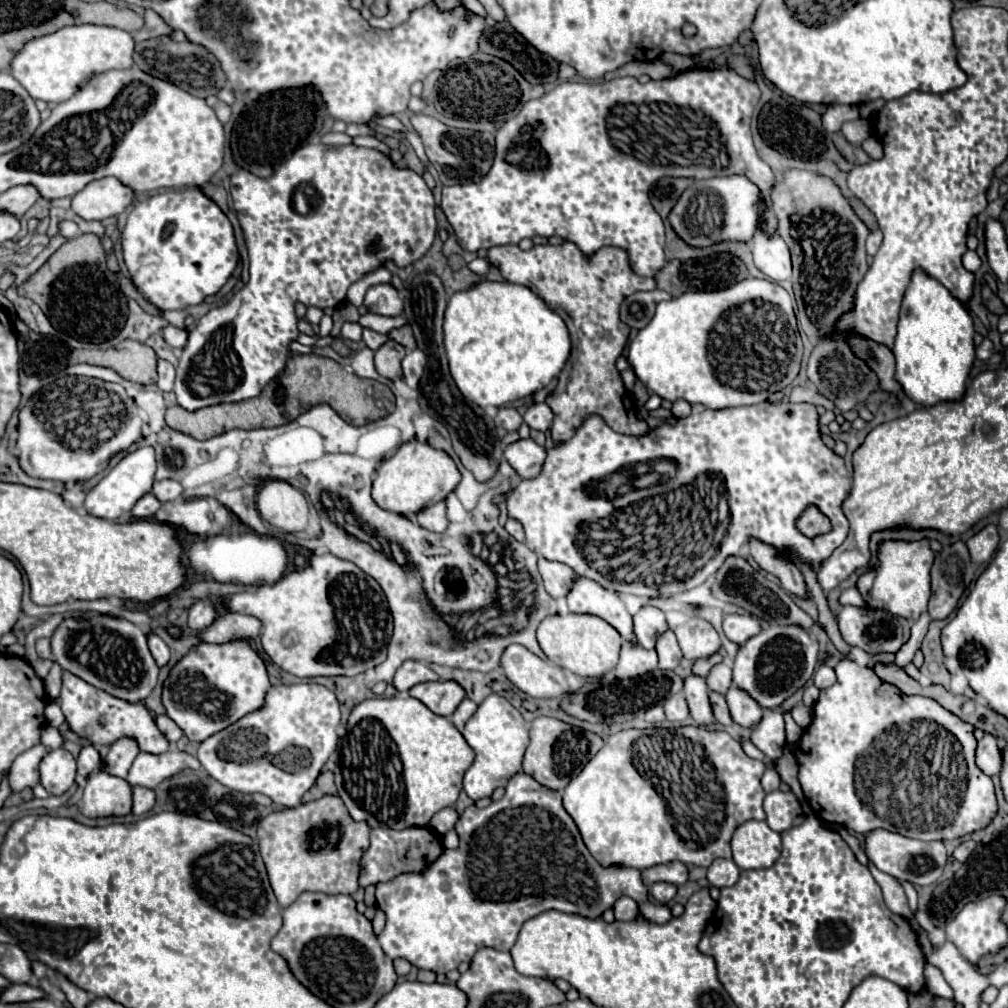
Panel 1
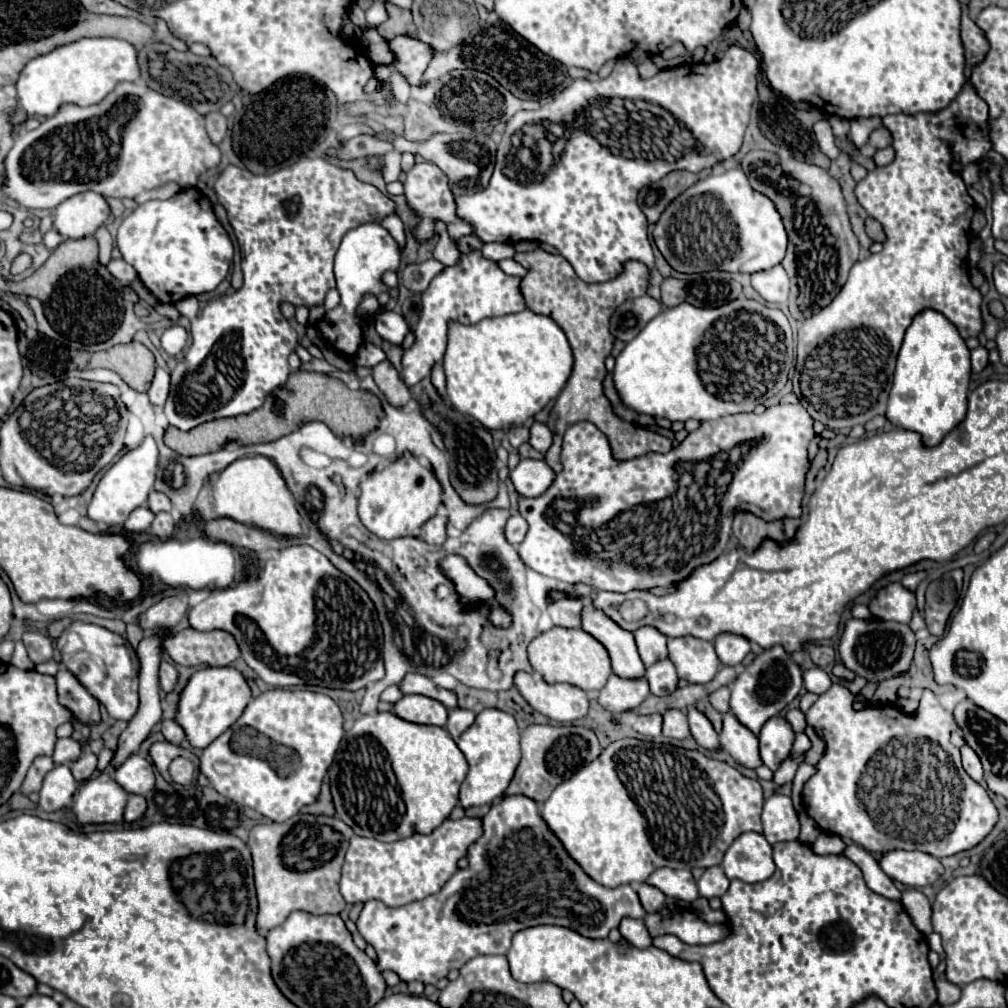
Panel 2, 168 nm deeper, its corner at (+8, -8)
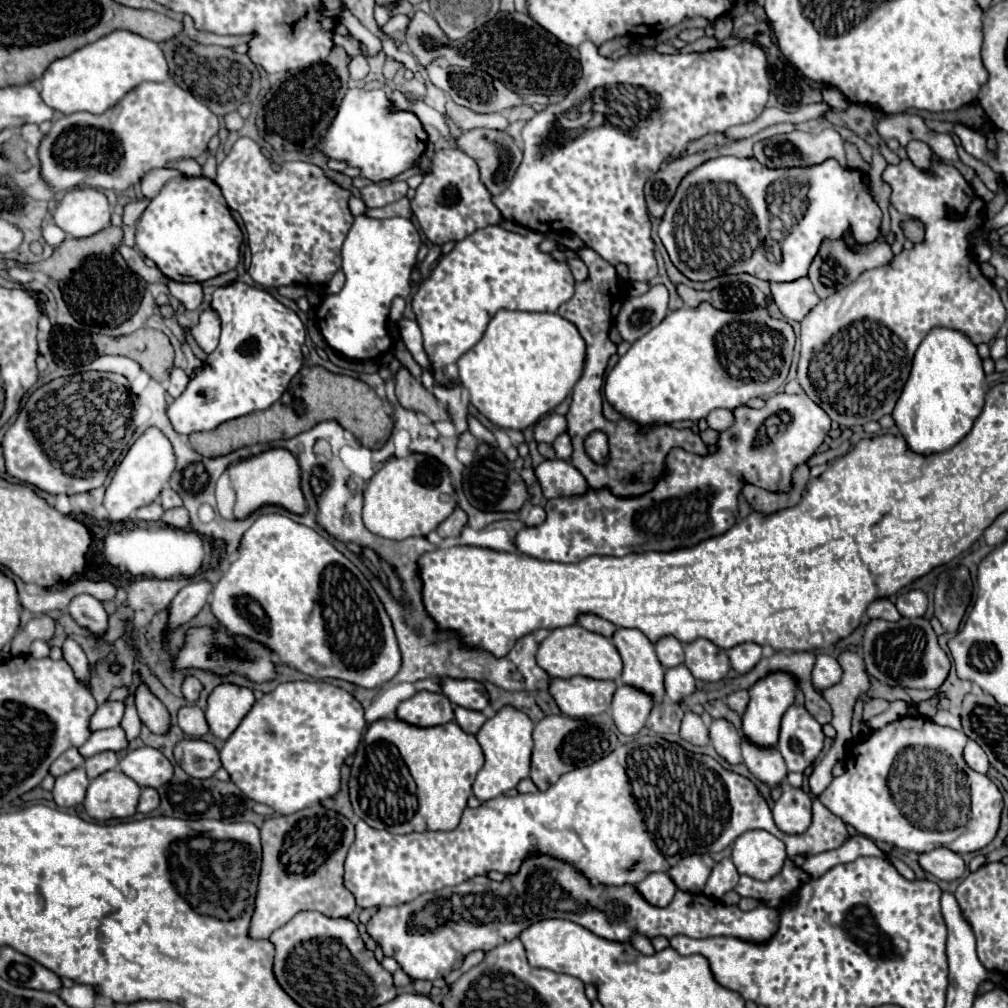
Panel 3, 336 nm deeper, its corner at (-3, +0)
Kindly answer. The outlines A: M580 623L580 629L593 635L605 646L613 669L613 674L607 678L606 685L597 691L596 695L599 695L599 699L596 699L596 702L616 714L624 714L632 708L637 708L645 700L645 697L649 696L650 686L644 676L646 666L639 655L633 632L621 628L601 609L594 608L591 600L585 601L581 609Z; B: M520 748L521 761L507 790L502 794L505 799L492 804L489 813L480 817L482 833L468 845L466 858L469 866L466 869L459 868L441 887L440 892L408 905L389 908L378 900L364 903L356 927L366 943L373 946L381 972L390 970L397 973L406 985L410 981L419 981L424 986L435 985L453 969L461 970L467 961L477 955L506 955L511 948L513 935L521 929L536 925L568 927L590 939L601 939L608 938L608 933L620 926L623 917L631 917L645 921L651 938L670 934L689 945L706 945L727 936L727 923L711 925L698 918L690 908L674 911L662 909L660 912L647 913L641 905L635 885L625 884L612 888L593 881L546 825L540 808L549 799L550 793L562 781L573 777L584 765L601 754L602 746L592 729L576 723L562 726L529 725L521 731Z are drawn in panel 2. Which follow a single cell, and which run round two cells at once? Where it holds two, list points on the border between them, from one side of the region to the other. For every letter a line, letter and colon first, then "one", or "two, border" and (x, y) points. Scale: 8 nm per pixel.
A: two, border (613, 673), (615, 672), (626, 679), (637, 679), (644, 676)
B: two, border (505, 796), (509, 794), (526, 795), (533, 799), (540, 807)

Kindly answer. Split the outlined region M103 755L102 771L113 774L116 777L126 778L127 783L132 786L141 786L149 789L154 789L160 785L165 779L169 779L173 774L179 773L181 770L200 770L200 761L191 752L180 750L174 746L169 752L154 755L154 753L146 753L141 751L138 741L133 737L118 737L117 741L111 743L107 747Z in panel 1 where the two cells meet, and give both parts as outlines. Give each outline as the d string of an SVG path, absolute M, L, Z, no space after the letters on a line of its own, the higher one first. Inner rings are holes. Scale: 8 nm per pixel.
M118 737L117 741L107 747L103 755L102 771L113 774L116 777L127 778L129 768L132 767L141 749L138 741L133 737Z
M177 746L160 755L140 751L129 768L126 781L132 786L155 790L157 785L181 770L200 770L200 768L200 761L193 753L180 750Z

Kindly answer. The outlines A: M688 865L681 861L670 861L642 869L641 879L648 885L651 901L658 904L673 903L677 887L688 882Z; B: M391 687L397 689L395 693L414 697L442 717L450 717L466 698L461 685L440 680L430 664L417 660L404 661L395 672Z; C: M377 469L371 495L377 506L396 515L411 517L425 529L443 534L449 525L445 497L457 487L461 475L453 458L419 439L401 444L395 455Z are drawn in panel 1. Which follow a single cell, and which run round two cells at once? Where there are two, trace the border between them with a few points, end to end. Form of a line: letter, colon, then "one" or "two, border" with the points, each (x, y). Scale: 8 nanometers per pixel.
A: two, border (649, 887), (658, 881), (671, 882), (676, 887)
B: two, border (439, 680), (418, 682), (407, 694)
C: two, border (443, 501), (438, 500), (433, 504), (425, 506), (411, 517)

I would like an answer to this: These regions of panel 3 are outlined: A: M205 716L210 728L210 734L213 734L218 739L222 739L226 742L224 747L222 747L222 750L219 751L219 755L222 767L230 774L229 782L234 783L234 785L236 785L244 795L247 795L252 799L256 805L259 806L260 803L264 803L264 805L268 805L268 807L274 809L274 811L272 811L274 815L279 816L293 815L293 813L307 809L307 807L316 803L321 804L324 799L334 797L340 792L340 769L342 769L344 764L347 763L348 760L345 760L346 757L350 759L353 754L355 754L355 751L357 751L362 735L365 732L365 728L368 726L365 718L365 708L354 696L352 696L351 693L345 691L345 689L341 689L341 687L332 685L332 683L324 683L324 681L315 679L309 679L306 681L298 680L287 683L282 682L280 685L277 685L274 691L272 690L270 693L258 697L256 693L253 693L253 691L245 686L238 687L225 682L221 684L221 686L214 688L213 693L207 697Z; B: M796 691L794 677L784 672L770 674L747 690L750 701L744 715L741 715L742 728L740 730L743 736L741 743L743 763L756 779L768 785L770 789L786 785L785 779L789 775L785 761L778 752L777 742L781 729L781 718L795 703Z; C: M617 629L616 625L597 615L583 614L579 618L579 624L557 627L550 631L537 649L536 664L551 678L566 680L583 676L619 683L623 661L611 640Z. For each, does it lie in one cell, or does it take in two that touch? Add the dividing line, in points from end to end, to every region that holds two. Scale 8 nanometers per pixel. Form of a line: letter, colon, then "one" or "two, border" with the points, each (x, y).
A: two, border (256, 696), (253, 705), (226, 741)
B: two, border (743, 738), (760, 748), (776, 748)
C: two, border (579, 624), (592, 632), (597, 632), (610, 639)

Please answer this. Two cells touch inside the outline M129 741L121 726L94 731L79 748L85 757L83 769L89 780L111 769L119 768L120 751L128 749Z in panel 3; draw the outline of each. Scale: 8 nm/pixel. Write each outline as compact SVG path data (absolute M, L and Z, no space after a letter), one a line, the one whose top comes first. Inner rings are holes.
M121 726L111 729L102 729L94 731L90 737L79 748L81 757L92 757L103 751L114 751L119 754L120 751L128 749L129 741L124 729Z
M103 751L85 758L83 769L86 770L86 776L89 780L99 777L111 769L119 768L120 755L114 751Z

